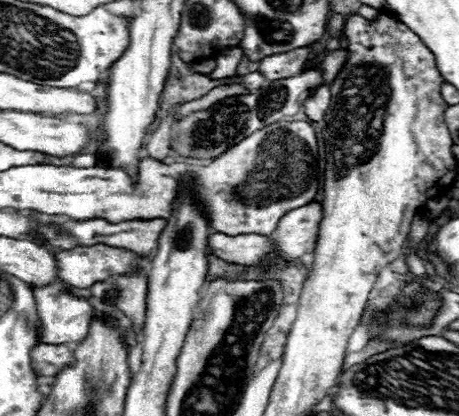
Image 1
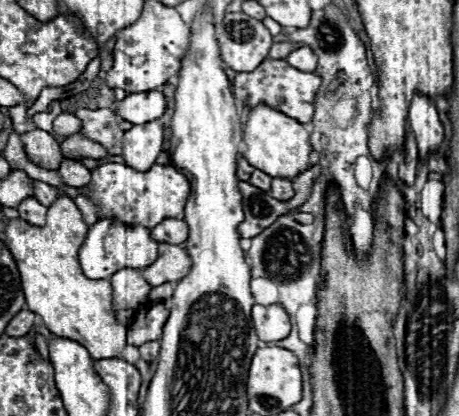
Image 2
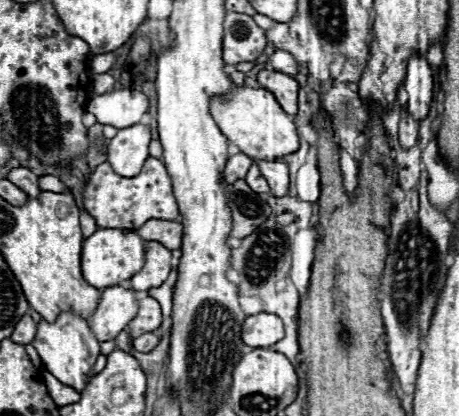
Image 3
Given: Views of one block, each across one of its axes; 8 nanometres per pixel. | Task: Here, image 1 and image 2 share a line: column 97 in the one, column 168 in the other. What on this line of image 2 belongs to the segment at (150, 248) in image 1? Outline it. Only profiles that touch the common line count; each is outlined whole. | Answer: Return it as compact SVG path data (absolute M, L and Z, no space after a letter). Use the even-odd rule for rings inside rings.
M168 218L164 222L160 222L156 228L152 228L152 236L156 242L164 242L164 244L182 244L188 238L188 226L184 220L176 220L176 218Z

